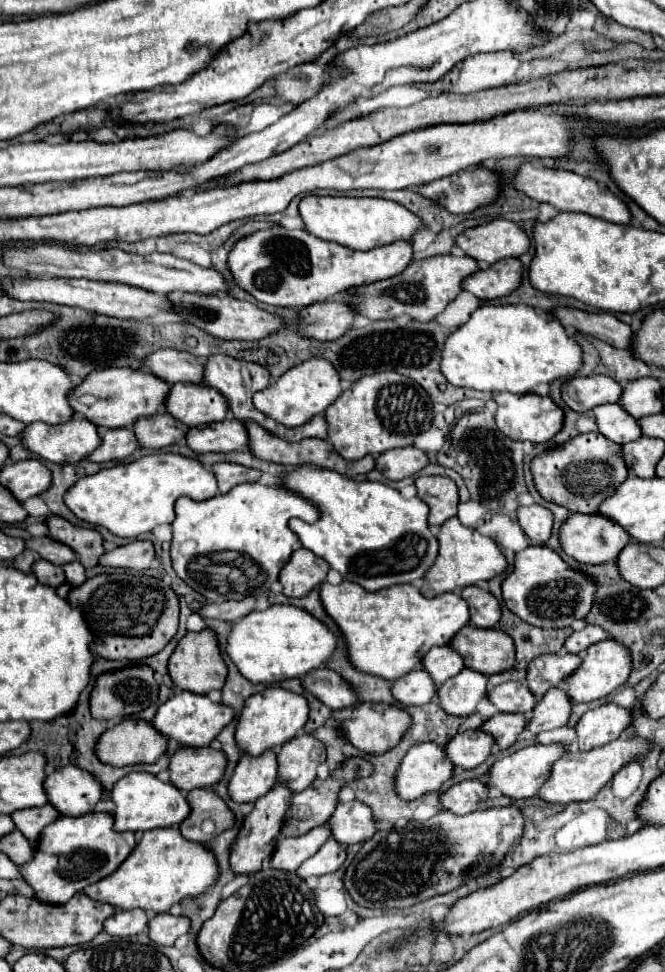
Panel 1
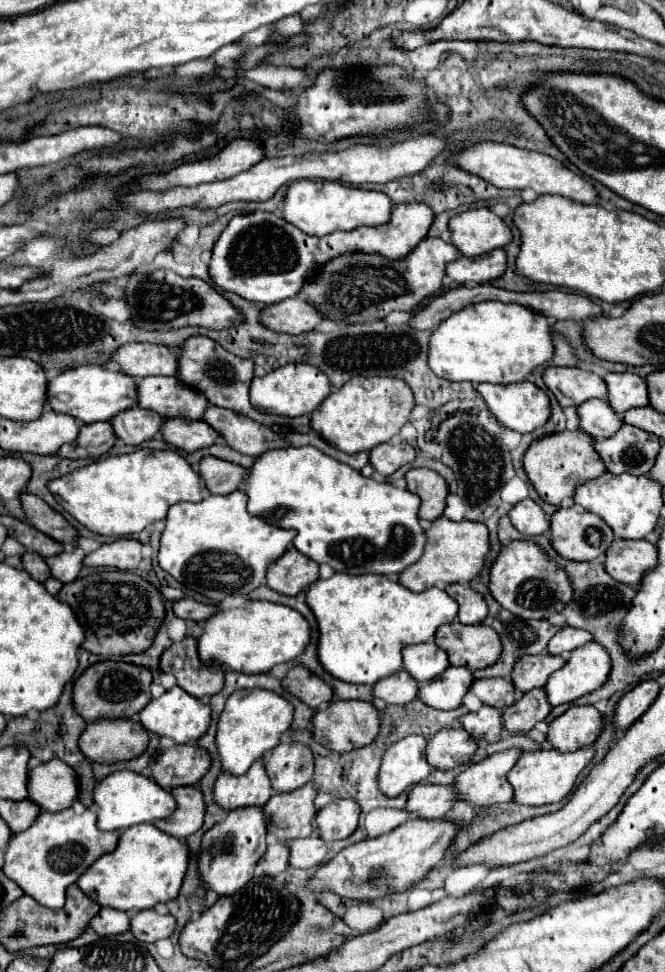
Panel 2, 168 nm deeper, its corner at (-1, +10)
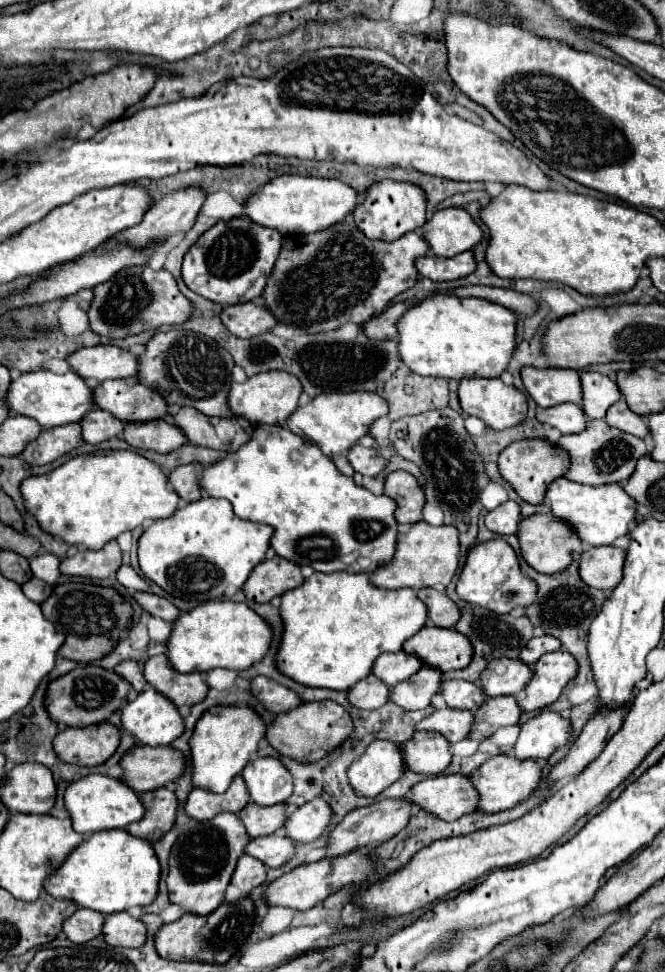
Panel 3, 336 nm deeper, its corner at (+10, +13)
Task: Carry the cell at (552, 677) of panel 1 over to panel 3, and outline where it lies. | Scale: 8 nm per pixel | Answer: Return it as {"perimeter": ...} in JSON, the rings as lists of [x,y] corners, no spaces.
{"perimeter":[[[498,658],[486,666],[484,674],[480,674],[480,684],[488,698],[514,696],[524,690],[530,678],[532,678],[532,666],[520,660]]]}

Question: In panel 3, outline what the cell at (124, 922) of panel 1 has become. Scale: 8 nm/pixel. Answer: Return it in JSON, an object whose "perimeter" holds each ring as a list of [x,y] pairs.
{"perimeter":[[[78,908],[68,920],[64,920],[62,932],[70,942],[84,944],[102,934],[102,924],[104,924],[102,914]]]}

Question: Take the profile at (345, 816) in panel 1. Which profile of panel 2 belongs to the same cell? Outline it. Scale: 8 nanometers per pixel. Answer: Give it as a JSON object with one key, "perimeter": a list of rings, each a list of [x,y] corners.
{"perimeter":[[[337,799],[317,813],[321,839],[327,843],[351,837],[359,827],[359,803],[355,799]]]}

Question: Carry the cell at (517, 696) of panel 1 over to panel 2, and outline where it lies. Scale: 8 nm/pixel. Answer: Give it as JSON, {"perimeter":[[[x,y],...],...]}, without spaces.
{"perimeter":[[[479,679],[471,685],[471,691],[485,703],[497,709],[503,709],[507,705],[513,705],[515,697],[519,697],[515,685],[511,685],[511,679]]]}

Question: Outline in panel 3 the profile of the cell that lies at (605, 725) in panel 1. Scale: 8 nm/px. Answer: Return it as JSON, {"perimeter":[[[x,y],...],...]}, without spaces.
{"perimeter":[[[544,710],[526,724],[520,726],[520,736],[514,744],[514,756],[520,760],[528,758],[550,758],[558,748],[566,746],[572,736],[570,720],[562,714]]]}

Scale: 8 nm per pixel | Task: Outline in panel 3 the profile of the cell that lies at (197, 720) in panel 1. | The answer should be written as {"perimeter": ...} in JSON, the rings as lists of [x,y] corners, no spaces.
{"perimeter":[[[148,688],[122,708],[122,728],[146,746],[168,746],[184,732],[176,706]]]}

